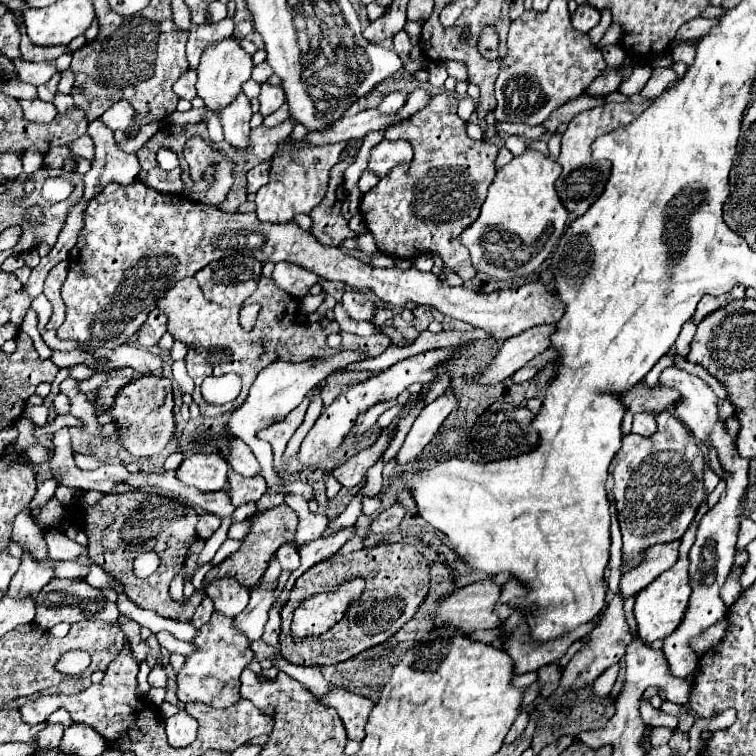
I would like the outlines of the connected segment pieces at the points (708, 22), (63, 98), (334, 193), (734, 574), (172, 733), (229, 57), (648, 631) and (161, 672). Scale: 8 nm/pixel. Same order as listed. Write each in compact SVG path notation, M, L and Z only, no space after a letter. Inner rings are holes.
M699 17L695 21L691 21L689 25L681 27L679 29L679 35L675 37L673 45L677 45L679 41L687 41L687 39L701 39L709 33L709 29L713 29L717 25L717 19L705 19L705 17Z
M57 93L55 99L53 99L53 105L55 105L57 113L67 113L67 111L73 107L73 99L71 99L71 95L61 95L61 93Z
M357 151L351 153L345 161L337 163L337 165L331 169L329 191L327 191L325 199L311 211L311 219L313 219L311 233L313 233L323 245L339 247L343 239L355 235L355 233L349 229L349 223L341 217L341 205L343 205L343 199L345 199L343 171L347 169L347 165L353 161L355 155L357 155Z
M743 563L743 565L732 567L731 573L729 574L727 581L724 583L720 591L720 597L728 608L738 599L739 595L741 595L743 592L743 588L740 584L740 576L746 564L747 563Z
M185 709L165 719L165 731L173 747L187 747L197 737L197 721Z
M227 37L223 41L215 41L205 47L201 55L201 63L197 67L197 73L199 73L197 95L205 101L207 109L219 111L221 107L229 105L237 97L237 93L241 91L241 85L251 77L251 69L253 69L251 55L245 53L245 49L239 45L239 39Z
M705 465L704 486L706 490L706 498L700 504L693 522L681 538L679 561L677 561L671 569L663 571L663 573L653 581L653 583L649 583L645 589L641 589L641 591L635 595L637 635L639 635L645 643L653 643L653 641L657 641L657 639L665 639L669 633L673 633L673 631L677 629L677 625L679 625L681 619L683 619L683 613L685 613L685 609L687 609L687 601L689 601L689 595L691 595L689 575L687 575L687 567L689 567L687 553L689 553L689 549L691 549L695 541L696 531L700 520L709 511L707 498L716 488L717 483L719 483L719 477L711 471L709 465Z
M161 663L151 667L151 673L148 675L148 683L151 687L165 687L167 685L167 671Z

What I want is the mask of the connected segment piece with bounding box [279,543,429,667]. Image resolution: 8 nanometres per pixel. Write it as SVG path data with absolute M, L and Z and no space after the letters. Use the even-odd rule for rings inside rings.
M383 543L375 547L367 547L353 553L335 553L327 561L315 563L307 573L303 573L293 589L289 601L281 609L281 645L279 655L295 665L337 665L361 651L367 651L383 641L387 641L391 635L395 635L419 609L421 601L425 599L429 589L429 565L425 557L417 551L417 547L407 543ZM363 577L367 581L367 589L363 591L361 599L355 603L355 607L347 609L345 617L339 621L339 627L333 627L325 635L293 641L289 633L293 609L307 597L313 597L321 591L327 591L331 587L337 587L343 581Z

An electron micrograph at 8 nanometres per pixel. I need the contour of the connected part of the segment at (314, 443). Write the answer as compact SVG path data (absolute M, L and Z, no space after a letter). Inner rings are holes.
M451 349L425 351L425 353L421 353L421 355L409 357L409 359L405 359L405 361L399 361L397 365L385 369L383 373L369 377L365 383L351 385L349 389L345 389L343 393L339 393L339 397L337 397L329 407L323 409L323 413L319 415L319 419L315 421L315 425L311 427L311 431L307 433L307 437L303 439L301 451L299 451L299 461L301 461L305 467L315 467L315 465L319 465L321 461L325 461L327 455L331 455L333 451L339 449L339 445L343 443L343 439L347 437L347 433L351 431L351 427L357 423L357 419L359 419L367 409L371 409L371 407L377 405L377 403L397 399L397 395L403 393L405 387L411 385L411 383L423 383L423 385L427 385L427 383L435 377L435 373L431 373L431 369L437 367L441 361L445 361L451 353L453 353Z

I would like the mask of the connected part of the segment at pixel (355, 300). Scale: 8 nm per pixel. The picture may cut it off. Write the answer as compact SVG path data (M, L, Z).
M353 291L343 293L341 305L347 311L347 315L355 321L371 321L371 315L375 311L373 301L369 301L363 293L353 293Z

